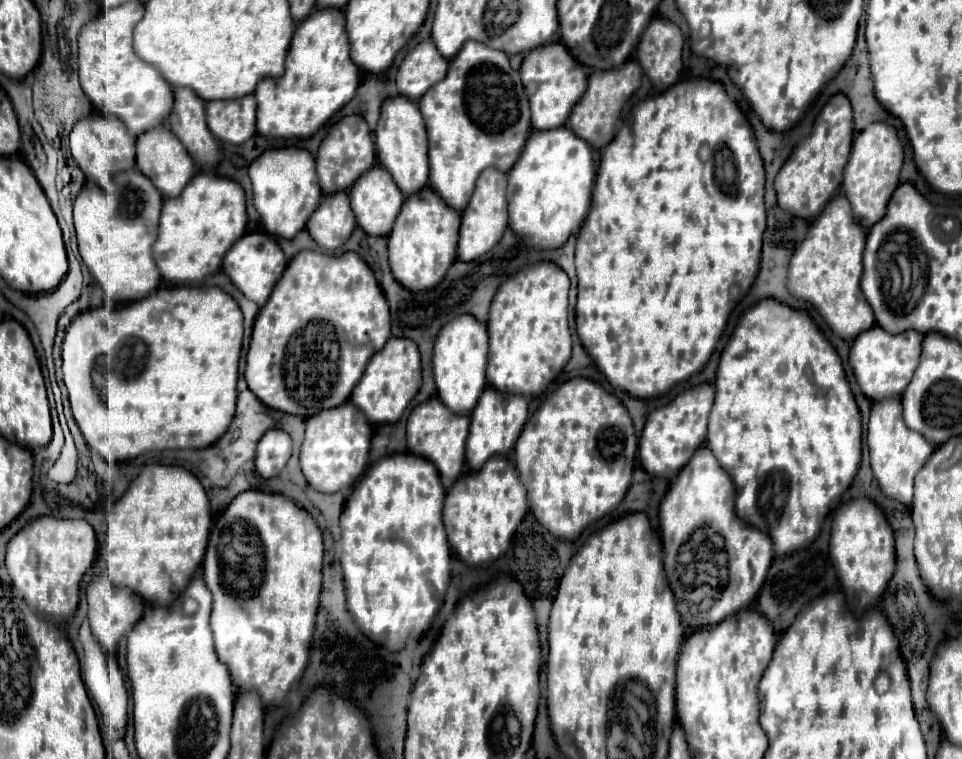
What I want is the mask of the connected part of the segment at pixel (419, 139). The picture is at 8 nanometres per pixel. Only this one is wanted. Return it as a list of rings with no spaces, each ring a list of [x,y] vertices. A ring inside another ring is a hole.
[[[402,95],[388,97],[382,103],[376,127],[376,155],[380,165],[396,179],[404,195],[412,195],[428,185],[428,139],[418,103],[412,103],[412,99]]]

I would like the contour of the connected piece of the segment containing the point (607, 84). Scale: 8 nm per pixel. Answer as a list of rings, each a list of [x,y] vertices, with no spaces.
[[[634,59],[626,61],[618,69],[610,69],[610,71],[592,69],[592,73],[588,77],[586,93],[582,95],[582,99],[576,103],[576,107],[572,109],[572,113],[568,117],[568,127],[572,127],[572,131],[576,131],[576,135],[580,135],[592,147],[604,149],[606,143],[612,139],[612,135],[616,135],[618,113],[620,113],[624,101],[640,87],[640,79],[642,79],[642,67]]]

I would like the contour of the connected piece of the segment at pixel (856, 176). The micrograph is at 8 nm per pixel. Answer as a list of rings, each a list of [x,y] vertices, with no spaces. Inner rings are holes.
[[[872,123],[864,131],[860,131],[858,137],[854,139],[852,153],[844,169],[842,189],[852,205],[852,213],[856,215],[856,221],[864,229],[870,229],[876,221],[880,221],[880,215],[884,215],[888,199],[898,185],[902,159],[904,159],[904,151],[898,133],[894,127],[886,123]]]

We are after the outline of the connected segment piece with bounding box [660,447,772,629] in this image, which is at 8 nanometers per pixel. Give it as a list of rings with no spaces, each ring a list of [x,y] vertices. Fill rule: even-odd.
[[[700,447],[696,455],[680,469],[676,475],[676,481],[668,489],[666,497],[660,503],[660,529],[662,529],[662,545],[664,545],[664,567],[668,571],[668,581],[672,583],[678,611],[682,619],[692,629],[702,629],[708,625],[716,625],[728,615],[748,607],[754,603],[768,567],[772,563],[772,541],[770,537],[744,523],[736,515],[736,491],[730,477],[720,469],[716,463],[716,457],[708,447]],[[698,527],[712,527],[724,537],[724,549],[726,549],[726,565],[716,567],[716,577],[704,577],[706,581],[688,583],[682,579],[682,575],[676,571],[676,557],[678,549],[684,541],[690,539],[692,531]],[[678,591],[684,591],[682,597],[678,597]]]

